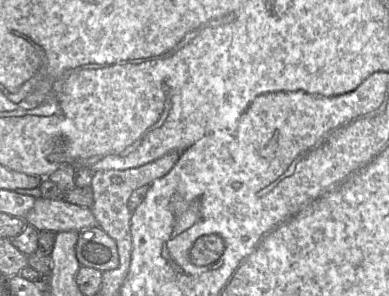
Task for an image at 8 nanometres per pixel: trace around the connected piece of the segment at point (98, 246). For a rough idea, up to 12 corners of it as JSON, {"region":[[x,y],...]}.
{"region":[[98,225],[78,232],[81,266],[101,272],[119,264],[115,240]]}

